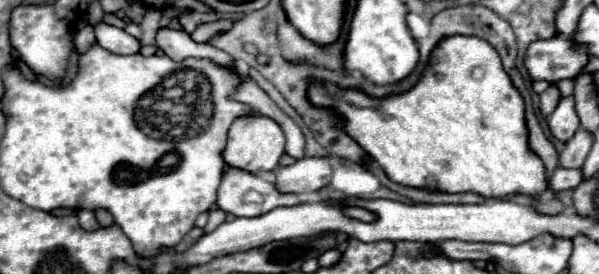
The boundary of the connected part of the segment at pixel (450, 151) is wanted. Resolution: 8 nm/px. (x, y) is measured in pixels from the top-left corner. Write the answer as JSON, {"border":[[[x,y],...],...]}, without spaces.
{"border":[[[465,35],[445,39],[445,43],[433,51],[431,65],[425,69],[421,81],[407,93],[373,99],[355,89],[343,91],[335,85],[313,83],[309,99],[313,99],[317,107],[337,107],[337,111],[349,119],[349,135],[353,135],[371,159],[383,167],[387,177],[399,185],[445,193],[471,191],[487,199],[511,199],[515,195],[531,199],[549,187],[545,165],[529,147],[525,101],[505,73],[497,51],[485,43],[485,39]]]}

